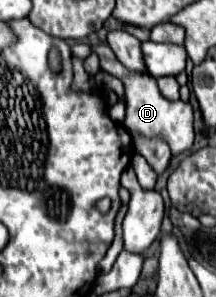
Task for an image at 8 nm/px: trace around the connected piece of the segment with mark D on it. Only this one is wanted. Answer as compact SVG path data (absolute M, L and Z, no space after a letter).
M91 44L91 52L95 52L99 56L101 62L101 70L117 76L123 82L125 88L125 120L123 126L133 132L133 134L145 134L145 136L161 136L163 140L167 140L167 144L171 146L173 154L181 154L191 150L193 146L193 108L191 104L185 104L181 100L177 102L169 102L167 98L163 98L163 94L157 90L157 82L153 76L147 74L133 74L131 70L125 70L121 66L121 62L117 62L117 58L111 54L107 44Z

